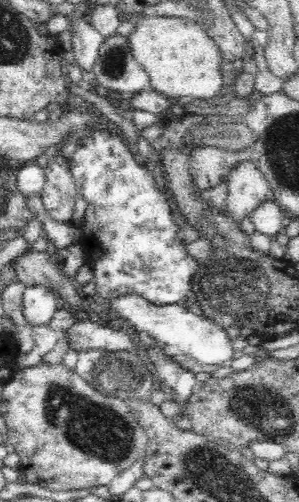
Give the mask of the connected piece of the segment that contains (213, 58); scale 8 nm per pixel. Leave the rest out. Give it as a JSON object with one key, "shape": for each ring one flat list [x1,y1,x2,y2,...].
{"shape":[[139,17,136,27,128,35,127,41,135,59,139,60,140,65,147,71,150,89,165,94,176,104,181,100,210,101,228,89,225,85,225,78,221,74,222,57,217,44,198,23,191,21,191,19,183,17]]}

